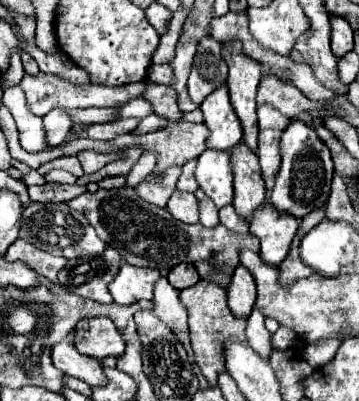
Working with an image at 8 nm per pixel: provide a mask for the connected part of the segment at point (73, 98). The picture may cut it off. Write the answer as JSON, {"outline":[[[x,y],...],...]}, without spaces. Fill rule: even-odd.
{"outline":[[[36,75],[36,77],[28,77],[28,107],[32,109],[32,113],[36,113],[38,117],[44,117],[50,109],[60,107],[60,109],[76,109],[76,107],[120,107],[132,99],[138,99],[144,95],[144,91],[148,89],[150,81],[140,81],[140,83],[128,83],[122,87],[104,87],[104,85],[86,85],[86,87],[78,87],[74,83],[62,81],[56,75]]]}

